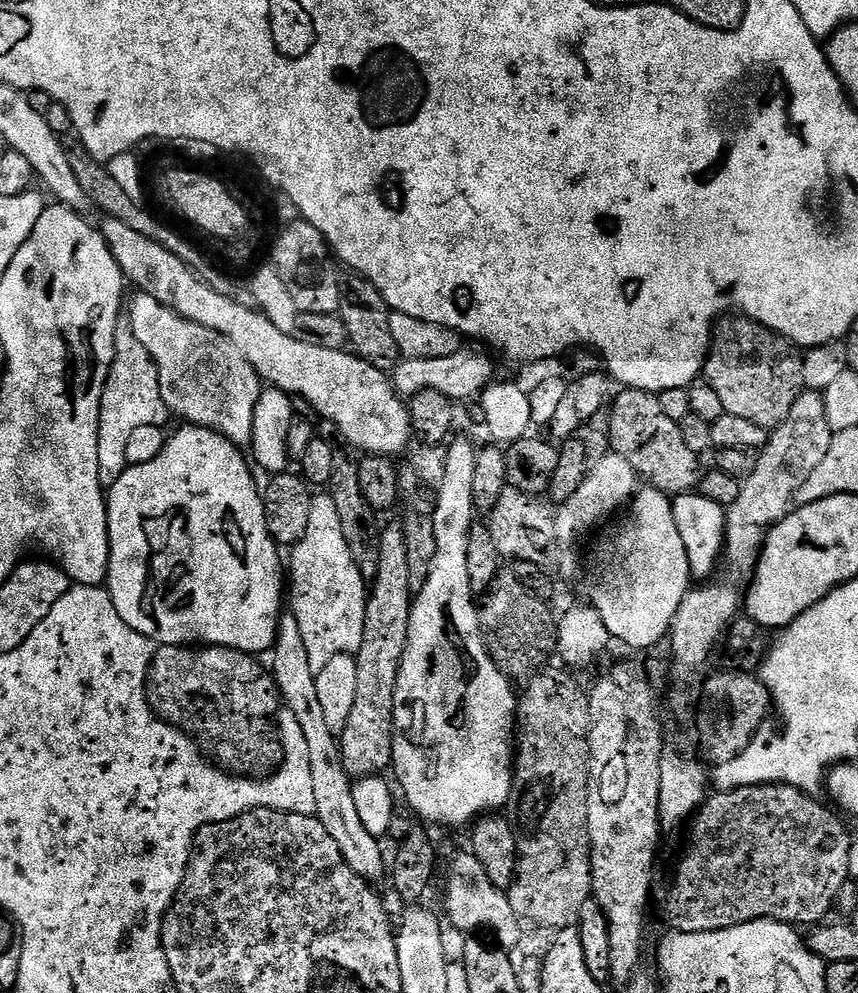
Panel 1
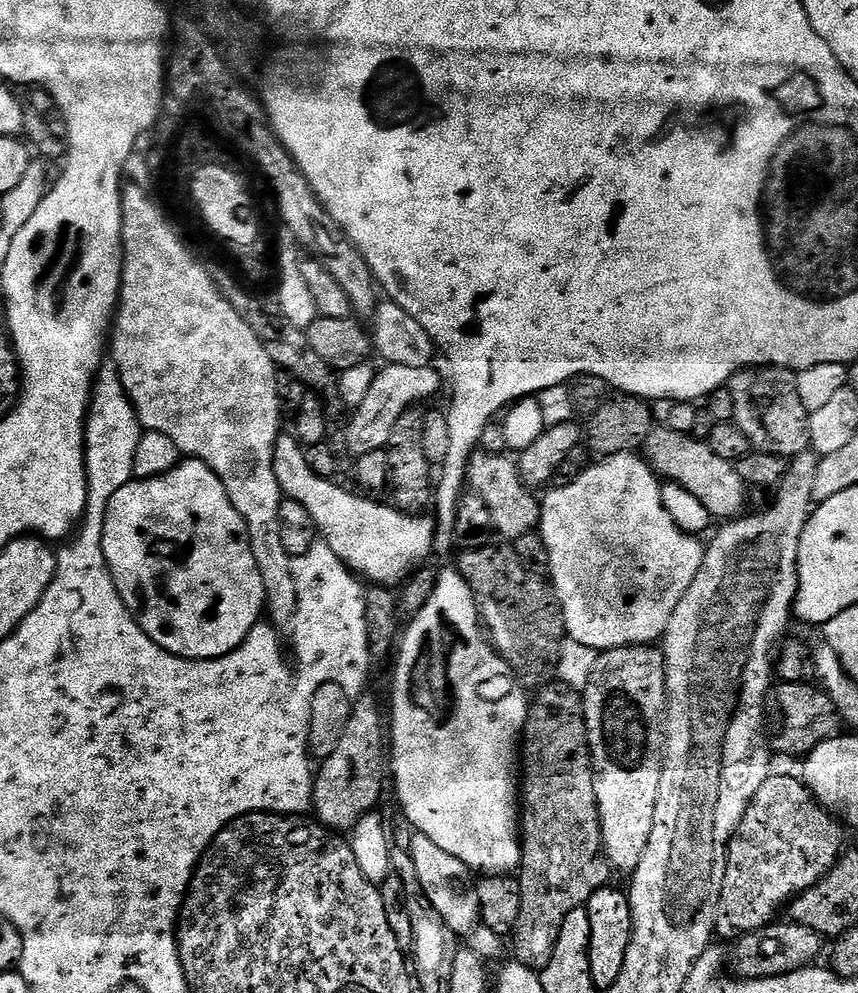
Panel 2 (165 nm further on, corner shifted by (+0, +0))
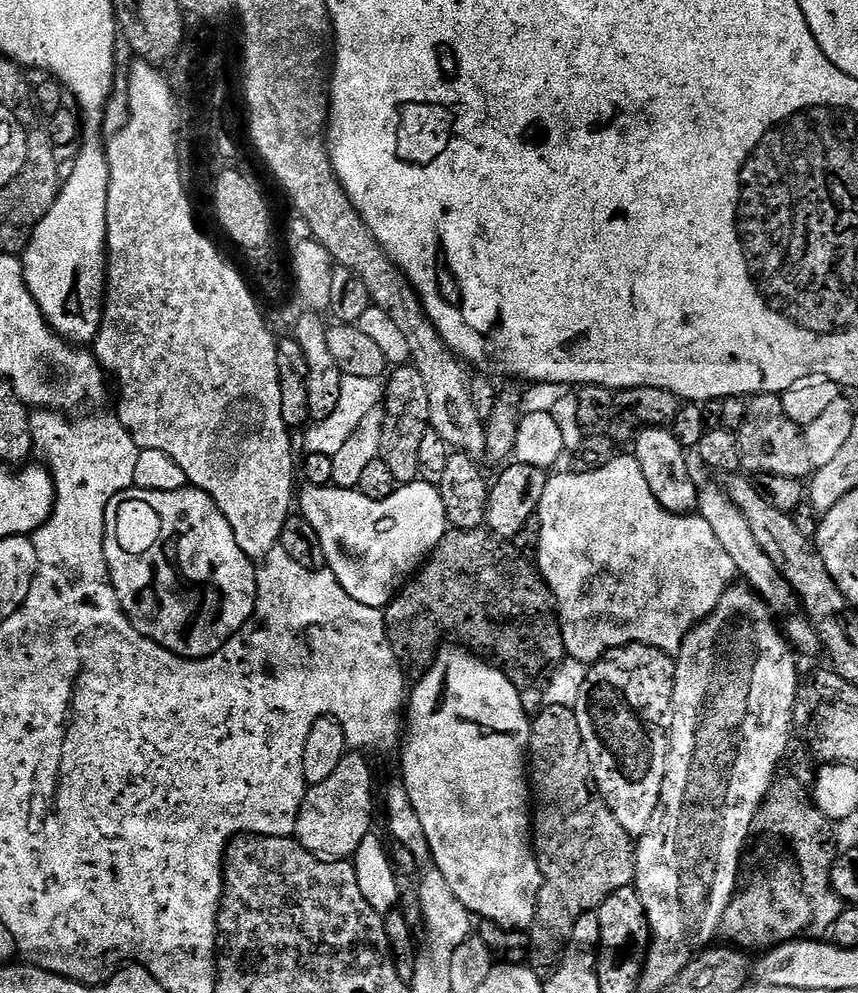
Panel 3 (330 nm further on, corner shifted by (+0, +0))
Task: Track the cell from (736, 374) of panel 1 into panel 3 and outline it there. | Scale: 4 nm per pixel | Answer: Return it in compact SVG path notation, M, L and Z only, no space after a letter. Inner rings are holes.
M761 394L759 396L753 396L748 400L748 417L744 425L739 428L738 435L740 437L740 449L744 457L742 458L742 469L745 473L755 474L761 476L762 474L778 474L782 478L794 478L795 480L804 480L805 478L811 477L814 469L810 462L810 450L806 446L806 438L804 437L804 429L800 428L794 422L790 422L790 418L786 418L786 410L782 410L782 402L780 396L776 394Z

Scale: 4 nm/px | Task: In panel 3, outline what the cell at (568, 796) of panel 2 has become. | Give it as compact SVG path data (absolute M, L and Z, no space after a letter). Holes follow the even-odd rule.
M550 705L531 721L532 733L528 743L530 757L530 792L534 797L532 838L536 849L536 861L540 867L540 893L536 899L536 917L530 929L530 967L537 976L552 975L564 959L564 950L572 940L578 918L587 912L600 909L602 902L623 888L633 887L636 879L637 841L622 830L618 818L606 806L603 796L596 790L592 779L590 758L578 730L575 711L564 705Z

